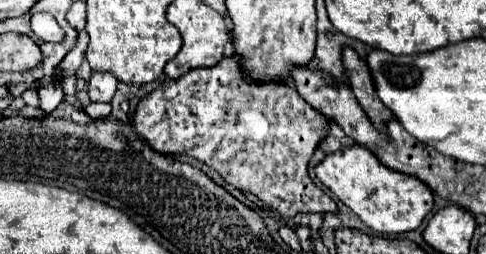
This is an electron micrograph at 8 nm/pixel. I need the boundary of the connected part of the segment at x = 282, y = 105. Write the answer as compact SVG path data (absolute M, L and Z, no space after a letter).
M237 55L223 57L215 67L197 67L179 79L167 79L159 89L139 101L131 127L151 145L153 151L165 155L185 153L203 161L229 185L257 195L265 205L287 219L295 217L297 213L337 211L335 201L311 181L307 171L313 151L329 131L327 117L305 103L289 83L255 85L243 77Z

